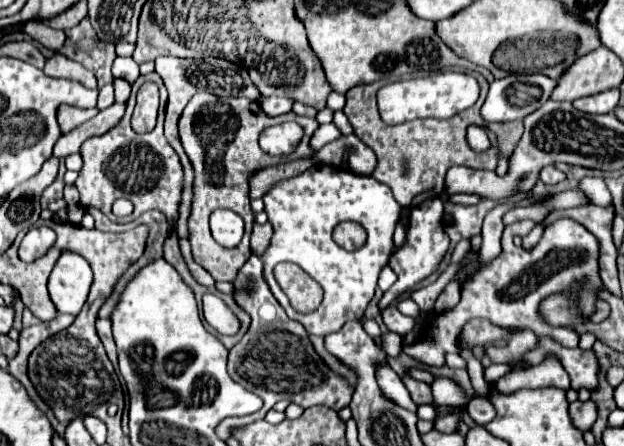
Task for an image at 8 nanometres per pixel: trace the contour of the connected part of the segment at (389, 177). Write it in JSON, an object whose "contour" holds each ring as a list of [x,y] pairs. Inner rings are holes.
{"contour":[[[472,73],[472,75],[478,79],[478,83],[482,87],[480,99],[476,101],[476,105],[472,105],[472,109],[466,109],[464,113],[458,113],[456,117],[452,117],[448,121],[416,119],[410,123],[402,123],[402,125],[386,125],[378,113],[378,107],[376,107],[376,91],[384,85],[384,81],[360,85],[360,87],[354,87],[348,91],[344,113],[350,119],[354,133],[368,147],[372,147],[374,153],[378,155],[378,167],[374,169],[372,177],[386,183],[402,207],[412,209],[412,207],[424,203],[426,199],[438,197],[444,189],[444,175],[452,165],[466,165],[472,169],[496,169],[498,155],[504,155],[506,159],[510,159],[512,151],[516,149],[516,145],[524,133],[524,123],[514,121],[508,125],[500,125],[500,123],[486,125],[486,121],[480,117],[480,107],[488,93],[488,81],[480,73]],[[470,125],[480,125],[480,127],[490,129],[496,135],[498,145],[486,149],[484,153],[474,153],[466,141],[466,129]]]}

